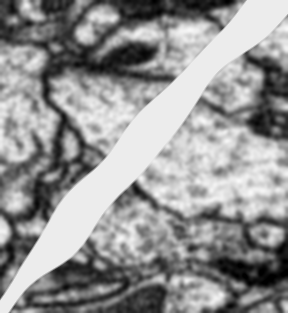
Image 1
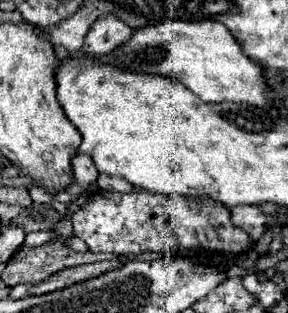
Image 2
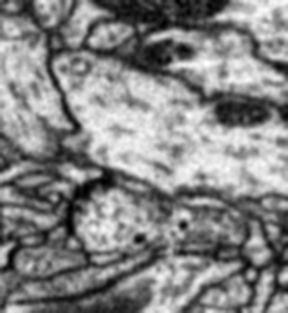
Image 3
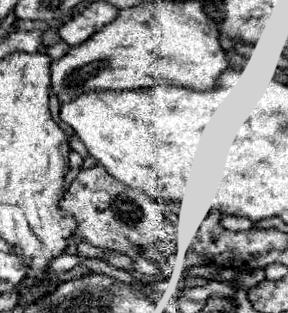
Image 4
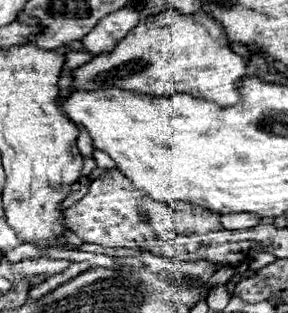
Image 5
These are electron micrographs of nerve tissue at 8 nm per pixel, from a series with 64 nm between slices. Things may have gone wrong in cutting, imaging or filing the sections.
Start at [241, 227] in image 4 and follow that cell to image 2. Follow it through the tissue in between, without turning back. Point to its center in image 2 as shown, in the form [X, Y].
[251, 218]

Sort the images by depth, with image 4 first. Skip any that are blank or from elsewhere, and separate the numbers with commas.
4, 5, 1, 2, 3

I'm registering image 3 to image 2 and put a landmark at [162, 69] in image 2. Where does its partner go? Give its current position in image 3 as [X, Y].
[162, 71]

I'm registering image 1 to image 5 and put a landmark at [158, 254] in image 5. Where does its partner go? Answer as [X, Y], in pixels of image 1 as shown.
[167, 263]

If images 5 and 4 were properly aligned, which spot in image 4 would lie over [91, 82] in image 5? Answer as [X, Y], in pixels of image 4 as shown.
[74, 81]

